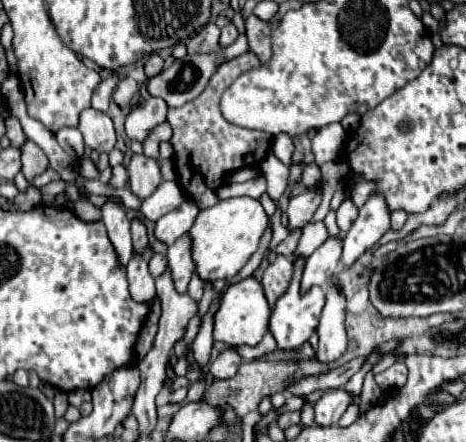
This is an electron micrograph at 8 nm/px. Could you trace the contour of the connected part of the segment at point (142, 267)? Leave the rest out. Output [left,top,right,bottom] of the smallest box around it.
[127,251,155,307]

